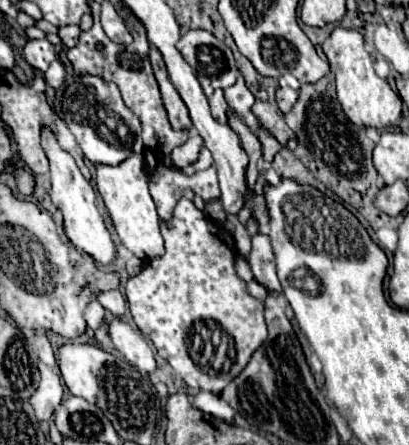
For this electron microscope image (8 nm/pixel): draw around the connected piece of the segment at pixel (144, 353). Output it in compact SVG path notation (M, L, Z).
M113 317L109 321L109 337L115 345L115 349L131 363L135 365L141 373L151 373L155 371L155 357L153 351L149 349L145 337L137 333L131 325L121 321L119 317Z

